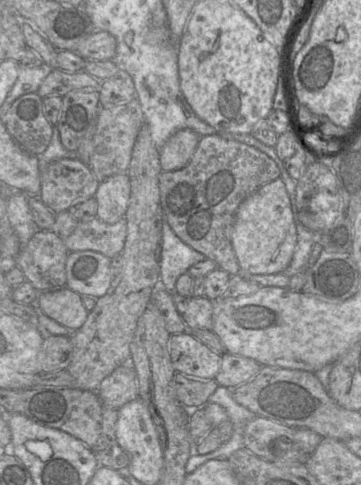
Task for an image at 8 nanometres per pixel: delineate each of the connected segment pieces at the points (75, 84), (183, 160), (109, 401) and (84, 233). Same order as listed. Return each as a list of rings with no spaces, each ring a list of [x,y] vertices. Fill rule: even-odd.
[[[57,68],[46,76],[37,90],[41,98],[50,95],[63,97],[72,90],[97,90],[100,92],[101,81],[85,70],[67,72]]]
[[[190,128],[175,132],[160,150],[162,171],[171,172],[184,168],[190,162],[199,141],[200,136]]]
[[[120,365],[100,383],[97,393],[105,408],[118,410],[138,398],[138,384],[134,368]]]
[[[94,217],[79,220],[73,233],[63,239],[69,252],[91,250],[112,259],[123,252],[126,236],[127,221],[124,217],[115,224]]]

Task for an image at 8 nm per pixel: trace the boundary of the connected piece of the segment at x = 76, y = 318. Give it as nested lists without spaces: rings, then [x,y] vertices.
[[[68,287],[39,292],[39,305],[48,317],[72,330],[79,329],[89,313],[82,296]]]

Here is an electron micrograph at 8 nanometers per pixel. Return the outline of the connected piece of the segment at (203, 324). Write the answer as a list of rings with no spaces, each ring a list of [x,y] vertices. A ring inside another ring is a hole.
[[[172,292],[179,314],[191,331],[198,329],[212,330],[214,301],[203,297],[186,297]]]

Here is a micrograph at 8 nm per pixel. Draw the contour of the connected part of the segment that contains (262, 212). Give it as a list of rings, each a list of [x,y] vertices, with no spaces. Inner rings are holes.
[[[283,180],[263,185],[247,196],[236,210],[231,243],[241,270],[250,274],[283,273],[290,265],[297,243],[295,218]]]

